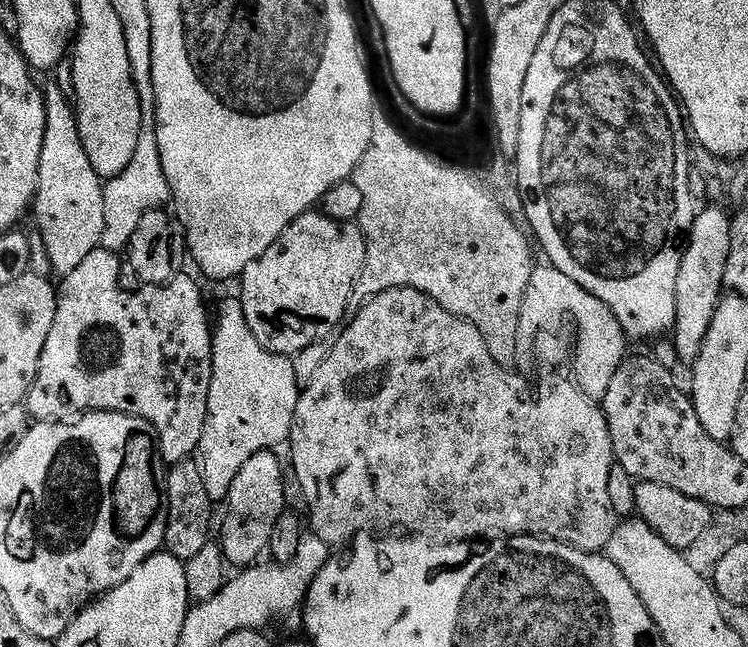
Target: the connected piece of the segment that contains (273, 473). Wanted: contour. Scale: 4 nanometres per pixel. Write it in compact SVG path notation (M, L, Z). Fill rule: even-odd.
M275 451L259 452L238 470L238 478L228 491L226 507L228 517L224 520L224 537L218 540L224 550L224 558L233 569L243 570L253 567L261 559L260 556L272 547L272 535L278 526L278 518L286 511L283 488L286 468L280 465Z

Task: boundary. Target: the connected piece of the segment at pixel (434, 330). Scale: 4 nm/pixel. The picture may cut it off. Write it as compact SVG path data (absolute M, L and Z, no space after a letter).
M391 288L389 292L378 292L371 298L373 300L356 317L351 317L352 325L350 320L347 327L339 333L340 341L317 366L312 381L309 384L307 381L300 394L296 421L292 424L290 468L305 491L308 503L306 512L308 516L312 515L311 531L321 536L329 546L348 546L361 534L388 534L391 533L388 532L391 528L401 528L404 531L401 533L413 537L440 536L436 538L448 542L476 542L479 536L511 538L535 534L562 540L584 552L603 553L618 523L610 498L610 474L614 467L614 457L607 419L601 419L596 411L588 408L588 416L592 416L592 420L576 420L572 428L544 428L544 420L540 420L540 416L544 416L544 401L539 404L530 401L528 388L525 389L524 384L512 379L512 376L504 375L500 361L490 350L484 333L477 330L470 320L448 312L425 292L413 288Z

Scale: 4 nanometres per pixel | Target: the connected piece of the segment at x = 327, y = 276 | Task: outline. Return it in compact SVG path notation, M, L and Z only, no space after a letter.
M320 210L299 216L274 242L274 246L270 246L267 254L261 260L255 260L239 277L238 299L242 302L250 330L254 330L254 338L274 354L296 358L299 352L314 347L332 331L335 333L349 315L348 302L356 282L360 282L364 275L367 257L368 241L355 223L342 224Z

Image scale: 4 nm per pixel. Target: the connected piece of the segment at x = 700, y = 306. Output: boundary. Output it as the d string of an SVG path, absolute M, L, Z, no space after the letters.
M720 206L701 207L696 213L694 226L688 232L688 246L684 249L682 270L678 270L676 291L676 352L685 366L696 363L702 354L702 342L710 334L710 322L718 310L725 291L726 262L730 258L730 226L732 216L724 213Z

